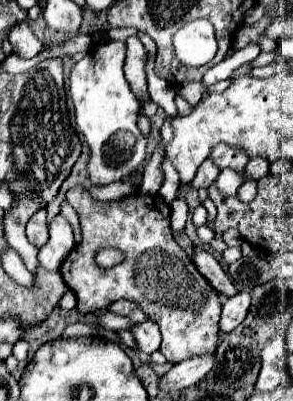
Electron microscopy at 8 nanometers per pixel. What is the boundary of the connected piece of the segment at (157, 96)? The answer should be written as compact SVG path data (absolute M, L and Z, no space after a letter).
M151 57L151 59L147 61L149 95L151 95L151 99L153 99L155 103L159 103L159 105L165 109L165 113L167 113L168 116L176 117L178 116L178 110L177 107L175 107L175 103L173 103L173 93L175 93L175 89L173 89L165 79L157 77L155 71L153 71L153 67L155 67L155 57Z

